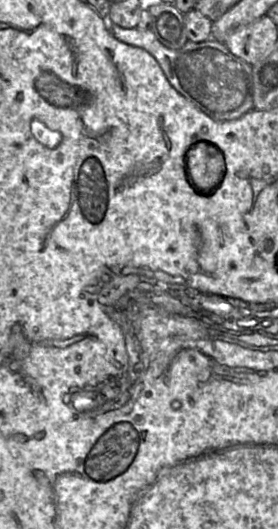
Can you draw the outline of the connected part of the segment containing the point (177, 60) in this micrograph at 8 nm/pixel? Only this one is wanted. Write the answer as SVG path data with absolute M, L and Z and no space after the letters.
M109 24L109 30L118 40L145 49L161 66L169 83L197 109L216 121L235 120L254 109L252 65L235 56L224 42L211 38L203 42L187 40L180 49L170 49L159 42L152 30L123 28Z

